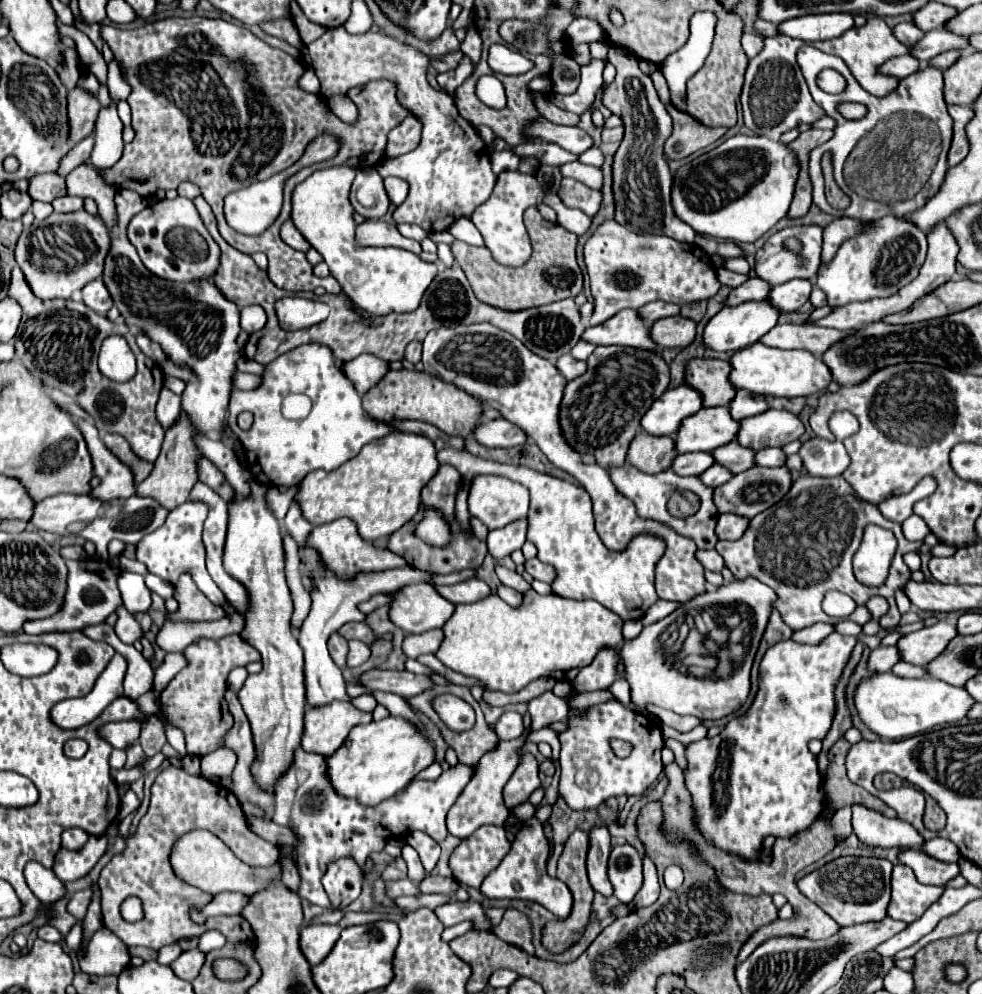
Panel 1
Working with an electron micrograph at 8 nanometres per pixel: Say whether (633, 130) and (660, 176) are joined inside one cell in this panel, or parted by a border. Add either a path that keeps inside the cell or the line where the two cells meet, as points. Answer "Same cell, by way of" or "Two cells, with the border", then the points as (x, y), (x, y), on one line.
Same cell, by way of (660, 166)

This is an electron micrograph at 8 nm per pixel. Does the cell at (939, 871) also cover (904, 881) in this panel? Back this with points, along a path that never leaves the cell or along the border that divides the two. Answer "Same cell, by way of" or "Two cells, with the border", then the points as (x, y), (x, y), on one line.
Two cells, with the border (899, 863), (909, 866), (913, 870), (913, 875), (916, 877), (916, 880), (920, 881), (920, 884), (944, 887)

